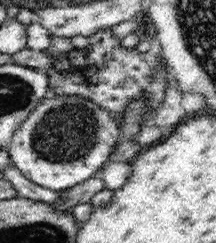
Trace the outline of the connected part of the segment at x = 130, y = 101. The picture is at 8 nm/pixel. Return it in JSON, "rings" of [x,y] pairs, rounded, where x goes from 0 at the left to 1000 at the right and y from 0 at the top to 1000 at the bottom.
{"rings":[[[519,111],[500,119],[463,119],[426,144],[407,144],[426,169],[426,202],[343,202],[324,218],[269,226],[259,267],[227,267],[231,309],[222,313],[222,362],[231,391],[259,399],[352,399],[380,412],[426,416],[454,440],[500,457],[519,473],[523,498],[542,502],[546,523],[565,523],[565,490],[583,481],[583,465],[606,449],[625,420],[667,428],[667,453],[644,465],[634,498],[644,506],[694,510],[718,477],[718,457],[750,440],[750,416],[764,407],[769,366],[778,366],[778,333],[769,329],[769,263],[759,247],[731,235],[722,198],[667,218],[620,218],[602,202],[565,202],[556,169],[537,148],[519,148]]]}

